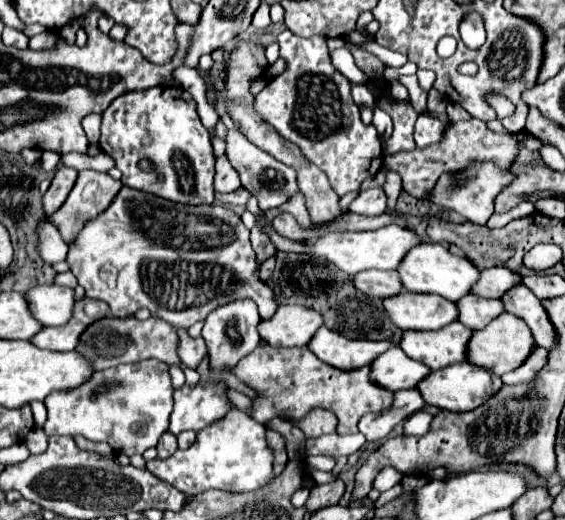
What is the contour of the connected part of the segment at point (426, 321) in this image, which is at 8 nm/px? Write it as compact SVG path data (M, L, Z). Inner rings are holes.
M399 293L383 301L391 321L403 331L435 331L457 321L457 305L429 293Z

